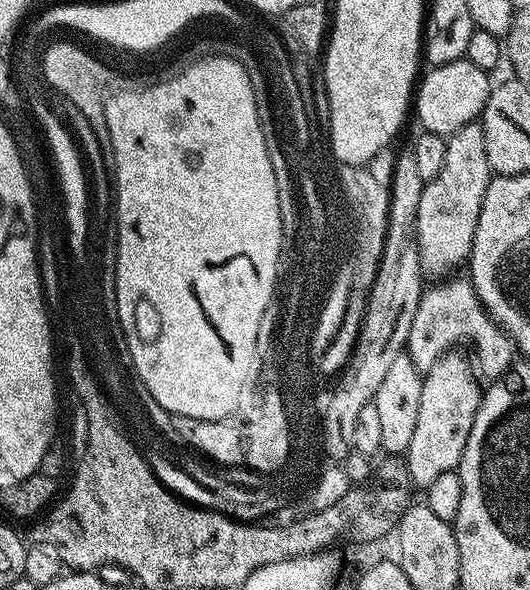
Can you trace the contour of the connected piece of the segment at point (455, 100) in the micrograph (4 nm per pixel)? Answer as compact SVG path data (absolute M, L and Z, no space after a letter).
M464 58L426 72L415 91L415 115L417 111L425 131L448 137L468 123L480 120L491 90L490 76L486 71L471 65L471 61Z

